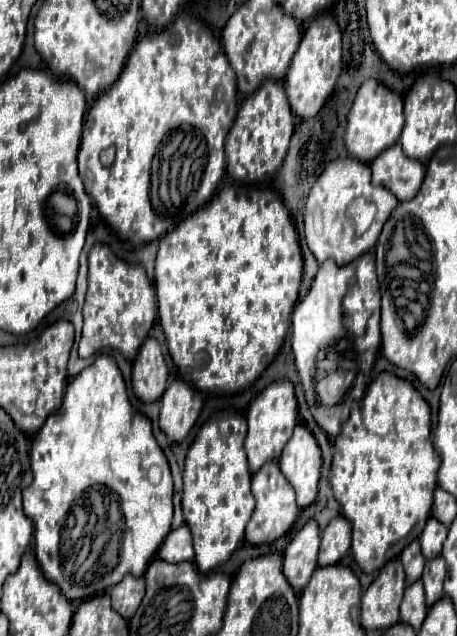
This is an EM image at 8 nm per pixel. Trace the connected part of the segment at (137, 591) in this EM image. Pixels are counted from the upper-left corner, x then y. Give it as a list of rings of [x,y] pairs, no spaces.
[[[127,575],[127,579],[123,579],[115,587],[111,587],[109,593],[111,593],[113,609],[123,619],[131,619],[141,603],[141,599],[143,599],[143,595],[145,595],[145,579]]]

